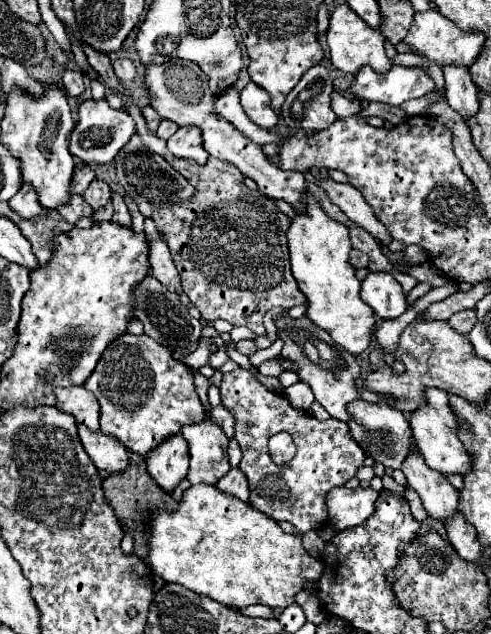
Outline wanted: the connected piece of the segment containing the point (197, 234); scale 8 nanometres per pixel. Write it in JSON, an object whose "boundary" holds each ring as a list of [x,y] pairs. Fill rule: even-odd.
{"boundary":[[[133,99],[125,101],[123,109],[133,115],[137,135],[145,147],[163,155],[163,159],[195,187],[195,193],[189,199],[155,211],[151,219],[157,229],[165,231],[167,247],[181,275],[183,293],[199,309],[201,319],[225,319],[233,327],[241,325],[255,335],[263,335],[263,315],[269,309],[307,305],[289,267],[285,239],[289,217],[277,209],[275,201],[259,191],[251,191],[243,183],[243,173],[227,161],[209,157],[207,165],[197,165],[189,159],[171,155],[165,149],[165,141],[147,129],[141,109]]]}

